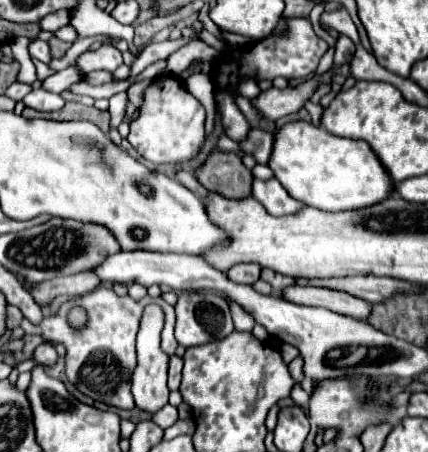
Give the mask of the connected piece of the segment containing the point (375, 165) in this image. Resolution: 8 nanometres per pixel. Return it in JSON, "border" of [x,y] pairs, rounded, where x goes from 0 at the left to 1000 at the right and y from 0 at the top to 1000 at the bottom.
{"border":[[[710,268],[673,272],[645,290],[631,374],[687,440],[752,467],[832,467],[893,449],[921,427],[916,392],[907,392],[907,378],[860,316],[785,303]]]}

